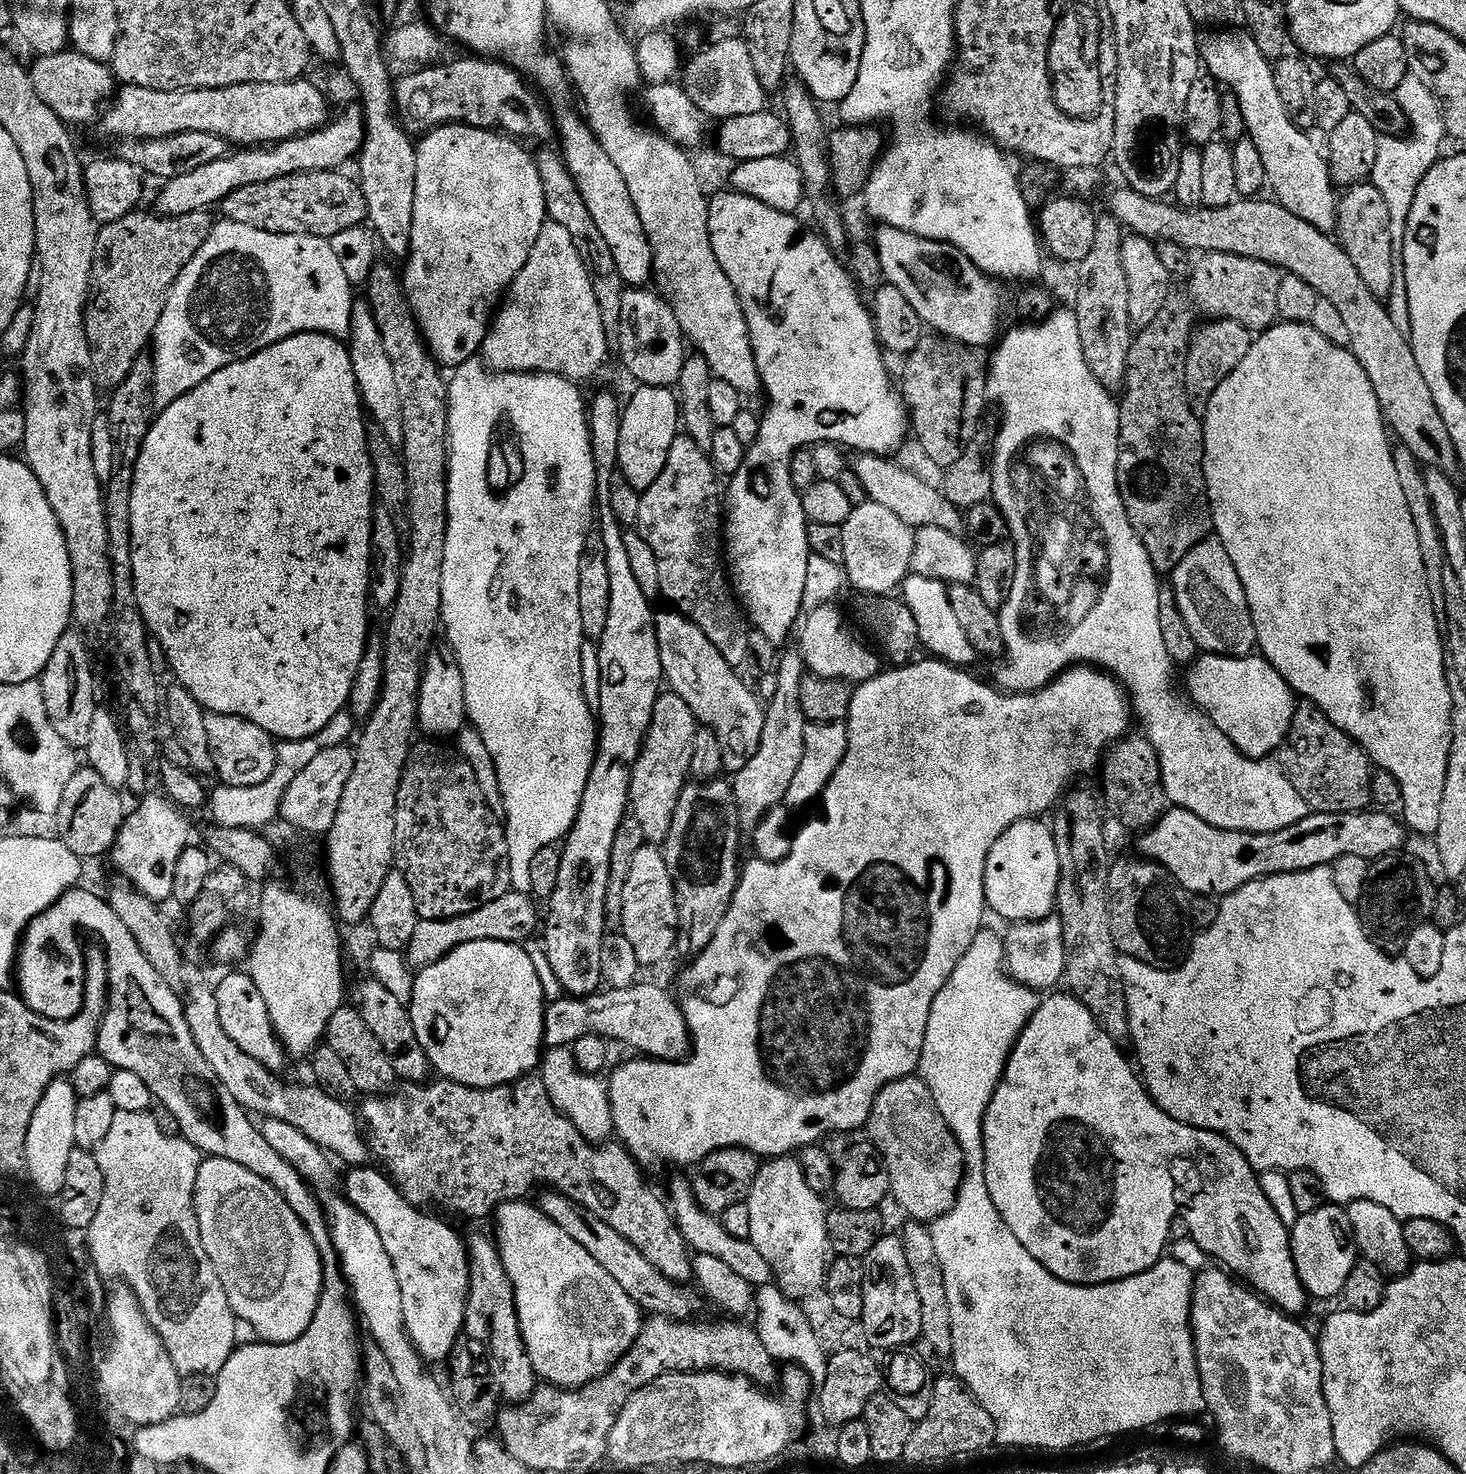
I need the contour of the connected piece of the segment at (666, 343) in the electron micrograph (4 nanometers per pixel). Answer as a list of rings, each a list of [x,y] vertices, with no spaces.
[[[628,290],[624,293],[624,301],[622,302],[622,334],[618,351],[624,359],[624,368],[637,380],[637,385],[645,388],[672,388],[679,385],[680,375],[682,374],[682,366],[686,359],[686,341],[684,332],[678,326],[678,318],[674,318],[674,310],[664,297],[655,291],[649,290]]]

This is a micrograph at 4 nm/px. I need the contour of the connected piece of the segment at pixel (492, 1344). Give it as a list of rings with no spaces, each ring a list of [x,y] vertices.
[[[484,1236],[470,1240],[472,1285],[468,1288],[466,1332],[484,1349],[488,1365],[492,1368],[492,1377],[501,1393],[507,1399],[509,1396],[512,1402],[524,1402],[520,1400],[526,1399],[528,1395],[531,1397],[537,1391],[538,1377],[522,1338],[514,1286],[506,1274],[504,1263],[500,1261],[499,1247],[489,1240]]]

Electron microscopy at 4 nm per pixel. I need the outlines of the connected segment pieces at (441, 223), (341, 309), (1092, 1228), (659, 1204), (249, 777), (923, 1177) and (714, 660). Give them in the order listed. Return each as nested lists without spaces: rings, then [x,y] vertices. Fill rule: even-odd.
[[[460,130],[457,132],[460,132],[457,136],[444,136],[441,140],[428,138],[425,139],[428,141],[424,145],[422,143],[419,145],[416,154],[418,158],[418,178],[416,179],[416,201],[414,202],[412,251],[406,260],[408,273],[405,271],[402,276],[408,293],[408,300],[412,303],[412,311],[416,313],[417,320],[420,321],[420,330],[428,342],[428,349],[436,357],[437,364],[445,369],[452,368],[451,370],[464,366],[464,363],[475,352],[477,355],[483,349],[484,339],[488,337],[488,333],[494,323],[494,313],[497,311],[498,305],[505,299],[506,293],[516,283],[516,279],[519,278],[520,272],[526,266],[534,246],[542,234],[544,225],[549,219],[548,203],[544,193],[544,183],[540,177],[540,166],[537,157],[535,155],[531,156],[524,149],[527,147],[523,143],[517,142],[507,135],[497,134],[492,130]]]
[[[220,222],[216,230],[209,233],[209,239],[202,250],[198,252],[192,263],[185,268],[180,276],[180,281],[172,288],[168,296],[168,305],[160,319],[160,325],[156,327],[154,337],[154,349],[156,348],[156,360],[154,359],[154,371],[156,373],[156,402],[161,409],[170,407],[178,398],[190,394],[198,386],[202,386],[214,374],[226,370],[231,364],[239,360],[249,360],[257,356],[262,350],[273,348],[283,340],[303,338],[309,334],[322,336],[334,336],[337,338],[348,338],[352,334],[352,284],[348,281],[348,272],[340,261],[338,253],[332,249],[333,245],[327,240],[319,240],[316,236],[283,236],[282,234],[270,234],[262,230],[254,230],[250,226],[233,224],[231,222]]]
[[[1049,995],[1047,997],[1049,1000],[1045,1004],[1043,1001],[1037,1007],[1036,1013],[1024,1025],[1019,1038],[1016,1039],[1015,1046],[1012,1047],[1012,1054],[1008,1057],[1008,1065],[1004,1067],[1004,1077],[996,1088],[987,1114],[984,1115],[984,1177],[986,1178],[986,1186],[990,1190],[990,1198],[998,1210],[998,1214],[1002,1214],[1002,1218],[1006,1222],[1006,1226],[1010,1226],[1014,1238],[1018,1238],[1018,1242],[1022,1242],[1022,1246],[1026,1246],[1026,1250],[1030,1250],[1030,1254],[1034,1258],[1038,1258],[1042,1267],[1050,1270],[1050,1274],[1054,1274],[1054,1278],[1058,1278],[1062,1282],[1085,1286],[1113,1284],[1116,1280],[1137,1276],[1154,1267],[1169,1247],[1173,1221],[1181,1213],[1188,1212],[1184,1214],[1186,1214],[1188,1224],[1192,1227],[1191,1239],[1199,1241],[1201,1250],[1209,1258],[1216,1259],[1217,1256],[1221,1260],[1219,1263],[1229,1273],[1235,1274],[1237,1277],[1248,1276],[1249,1282],[1247,1281],[1247,1283],[1261,1297],[1266,1298],[1267,1303],[1279,1308],[1281,1312],[1296,1314],[1292,1312],[1302,1311],[1307,1304],[1310,1304],[1310,1297],[1308,1291],[1302,1286],[1292,1261],[1290,1230],[1280,1221],[1278,1214],[1270,1206],[1266,1194],[1262,1194],[1257,1169],[1253,1168],[1249,1160],[1224,1136],[1220,1136],[1217,1132],[1206,1132],[1200,1138],[1204,1140],[1195,1140],[1192,1137],[1195,1136],[1192,1127],[1170,1118],[1170,1114],[1163,1112],[1152,1101],[1152,1096],[1145,1088],[1137,1069],[1133,1065],[1131,1068],[1123,1054],[1120,1053],[1121,1045],[1112,1040],[1106,1034],[1106,1030],[1102,1030],[1102,1026],[1098,1026],[1094,1014],[1090,1014],[1090,1010],[1086,1010],[1086,1006],[1082,1006],[1082,1002],[1077,996],[1063,995]]]
[[[443,1078],[437,1079],[437,1084],[433,1082],[425,1083],[423,1086],[419,1084],[408,1084],[399,1090],[393,1091],[391,1094],[383,1098],[368,1098],[363,1101],[364,1105],[358,1108],[358,1116],[362,1121],[363,1131],[366,1133],[368,1142],[368,1151],[373,1157],[380,1156],[383,1171],[387,1173],[393,1184],[400,1189],[400,1193],[406,1198],[406,1202],[413,1208],[421,1210],[432,1210],[432,1207],[445,1208],[448,1212],[453,1212],[456,1216],[465,1216],[468,1220],[484,1220],[495,1217],[497,1208],[504,1204],[514,1204],[523,1201],[532,1192],[535,1184],[549,1184],[552,1188],[557,1188],[559,1195],[563,1199],[571,1200],[572,1203],[584,1209],[585,1213],[590,1216],[597,1216],[602,1222],[606,1222],[606,1226],[614,1226],[614,1230],[618,1230],[618,1234],[622,1234],[622,1238],[626,1238],[634,1246],[638,1246],[638,1250],[642,1250],[642,1254],[646,1254],[646,1262],[650,1262],[650,1266],[662,1270],[662,1274],[666,1278],[670,1278],[681,1286],[687,1285],[693,1279],[692,1261],[693,1253],[688,1247],[688,1243],[682,1238],[680,1229],[677,1228],[675,1219],[670,1211],[669,1205],[664,1204],[658,1197],[652,1193],[650,1185],[644,1181],[645,1173],[639,1164],[633,1160],[632,1155],[628,1153],[623,1143],[612,1144],[613,1142],[604,1142],[597,1146],[593,1141],[587,1140],[584,1135],[574,1126],[574,1122],[570,1122],[570,1118],[563,1116],[554,1106],[554,1102],[550,1098],[550,1094],[546,1090],[543,1079],[521,1078],[513,1083],[505,1084],[498,1088],[468,1088],[465,1084],[456,1084],[452,1080]]]
[[[217,712],[206,715],[206,731],[210,738],[210,754],[214,758],[215,775],[221,776],[223,783],[230,788],[254,788],[262,786],[276,769],[281,753],[278,741],[262,726],[243,720],[237,716],[223,716]]]
[[[923,1079],[899,1080],[884,1089],[866,1125],[867,1139],[886,1166],[892,1183],[891,1199],[897,1200],[916,1222],[935,1222],[956,1204],[966,1169],[962,1146],[946,1126]]]
[[[667,611],[655,613],[656,637],[667,687],[681,696],[705,729],[716,733],[731,759],[733,756],[739,762],[751,760],[762,742],[765,714],[762,700],[760,704],[759,698],[740,681],[741,673],[718,654],[718,646],[702,634],[694,621],[682,612]]]

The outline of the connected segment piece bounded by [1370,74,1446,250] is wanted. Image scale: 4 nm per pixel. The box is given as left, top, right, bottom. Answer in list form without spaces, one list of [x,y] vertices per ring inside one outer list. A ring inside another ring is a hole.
[[[1407,76],[1402,86],[1398,86],[1394,99],[1408,120],[1410,131],[1398,136],[1381,136],[1378,162],[1374,162],[1370,182],[1380,191],[1382,198],[1386,198],[1386,206],[1390,210],[1390,234],[1394,237],[1394,246],[1400,250],[1406,242],[1406,226],[1410,222],[1410,210],[1414,206],[1418,186],[1422,186],[1426,174],[1441,159],[1440,147],[1446,141],[1446,133],[1440,103],[1434,94],[1430,94],[1430,90],[1426,90],[1426,86],[1422,86],[1417,76]]]

